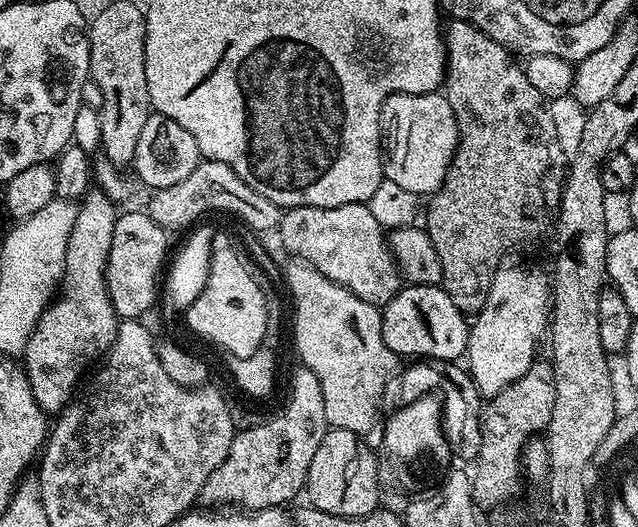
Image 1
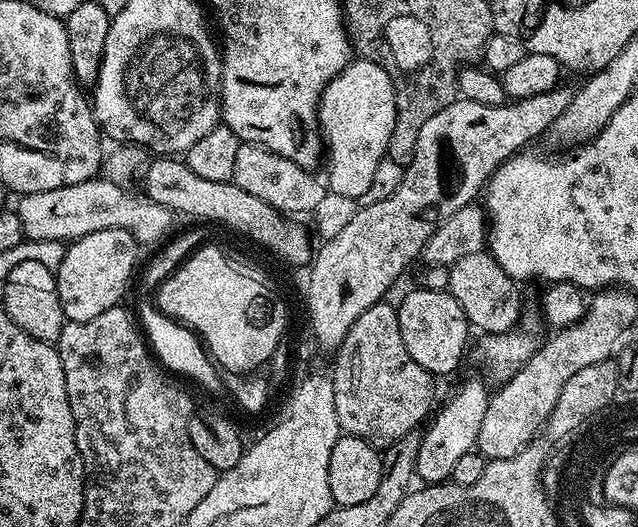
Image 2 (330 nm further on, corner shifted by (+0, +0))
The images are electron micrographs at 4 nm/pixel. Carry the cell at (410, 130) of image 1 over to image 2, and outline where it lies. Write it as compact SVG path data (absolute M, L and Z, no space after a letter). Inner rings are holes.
M371 58L353 59L324 87L320 95L318 119L322 140L326 145L326 164L328 160L327 187L333 197L345 196L348 200L359 201L366 190L370 190L370 182L374 182L374 170L378 170L380 163L388 156L390 134L394 134L396 91L390 74Z

